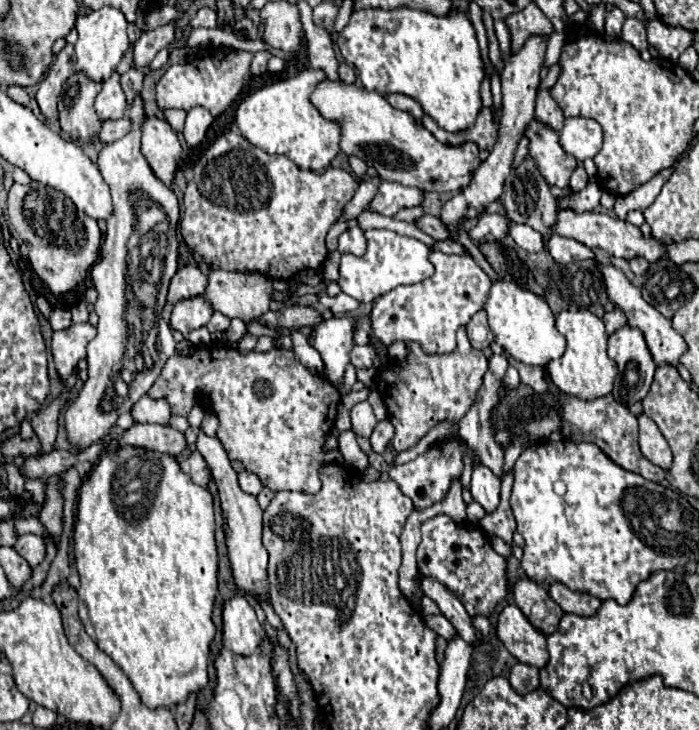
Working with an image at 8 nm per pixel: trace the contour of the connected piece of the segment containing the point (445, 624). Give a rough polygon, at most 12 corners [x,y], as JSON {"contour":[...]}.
{"contour":[[443,614],[423,616],[425,624],[445,640],[457,632]]}

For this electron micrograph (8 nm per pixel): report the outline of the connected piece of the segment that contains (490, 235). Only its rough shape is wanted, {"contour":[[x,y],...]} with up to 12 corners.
{"contour":[[485,214],[469,232],[475,244],[501,240],[511,228],[507,214]]}

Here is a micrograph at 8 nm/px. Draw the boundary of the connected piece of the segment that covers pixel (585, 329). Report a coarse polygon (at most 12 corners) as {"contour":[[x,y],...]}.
{"contour":[[572,304],[555,326],[567,350],[547,364],[561,392],[607,396],[617,366],[605,324]]}

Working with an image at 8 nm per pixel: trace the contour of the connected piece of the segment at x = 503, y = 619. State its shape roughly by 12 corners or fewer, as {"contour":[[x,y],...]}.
{"contour":[[515,604],[501,610],[497,636],[519,662],[547,664],[545,634]]}

